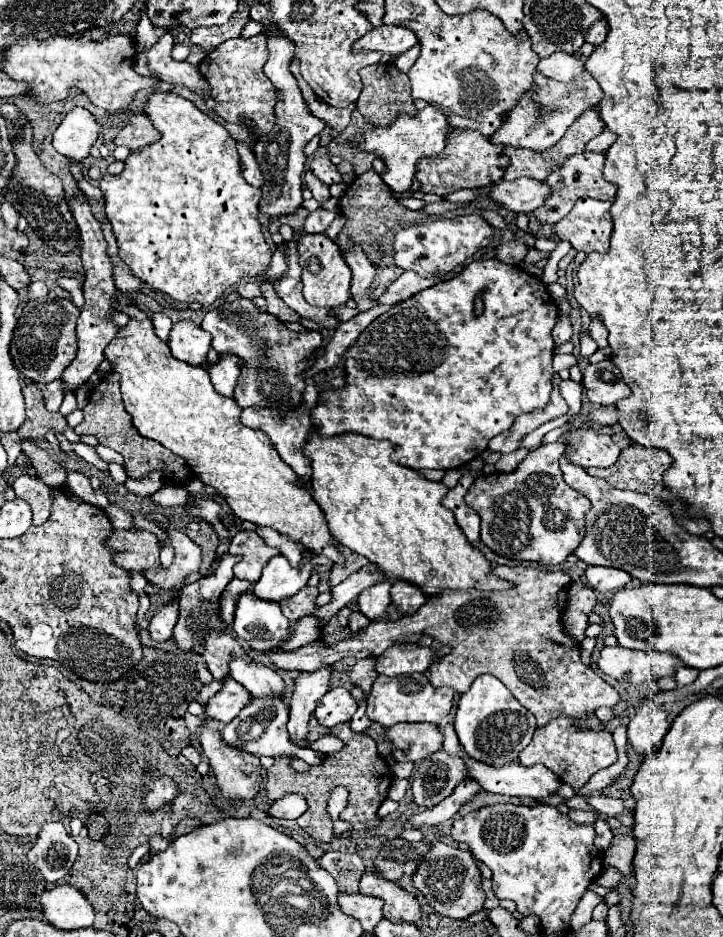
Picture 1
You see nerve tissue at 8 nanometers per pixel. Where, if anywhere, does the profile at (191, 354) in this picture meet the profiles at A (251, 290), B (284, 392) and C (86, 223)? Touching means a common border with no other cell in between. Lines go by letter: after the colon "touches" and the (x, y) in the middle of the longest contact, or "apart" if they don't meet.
A: apart
B: touches (207, 332)
C: apart

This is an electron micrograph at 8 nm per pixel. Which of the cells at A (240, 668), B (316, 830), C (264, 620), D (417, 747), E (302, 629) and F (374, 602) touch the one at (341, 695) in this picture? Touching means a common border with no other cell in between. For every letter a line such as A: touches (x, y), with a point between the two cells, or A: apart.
A: apart
B: touches (338, 723)
C: apart
D: apart
E: apart
F: apart

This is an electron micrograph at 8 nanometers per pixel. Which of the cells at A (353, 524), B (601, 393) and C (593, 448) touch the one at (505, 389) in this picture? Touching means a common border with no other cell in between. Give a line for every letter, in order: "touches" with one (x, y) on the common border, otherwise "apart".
A: touches (370, 438)
B: apart
C: apart

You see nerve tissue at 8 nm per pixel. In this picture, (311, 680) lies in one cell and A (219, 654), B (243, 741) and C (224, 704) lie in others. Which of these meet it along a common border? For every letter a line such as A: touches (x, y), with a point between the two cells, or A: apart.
A: apart
B: touches (287, 721)
C: apart

